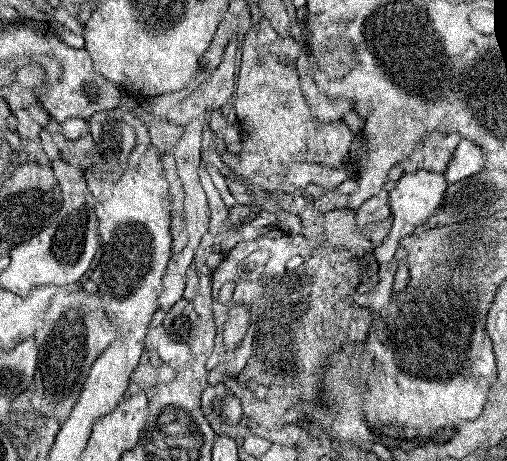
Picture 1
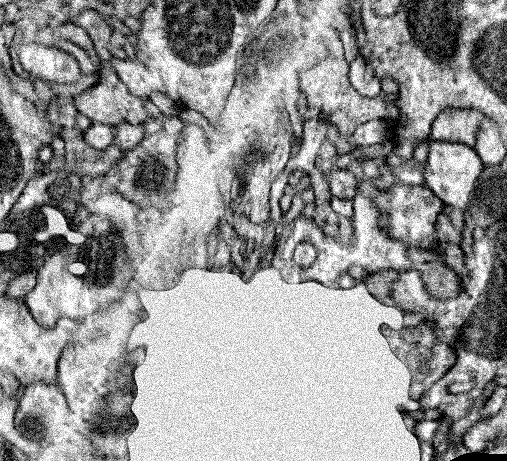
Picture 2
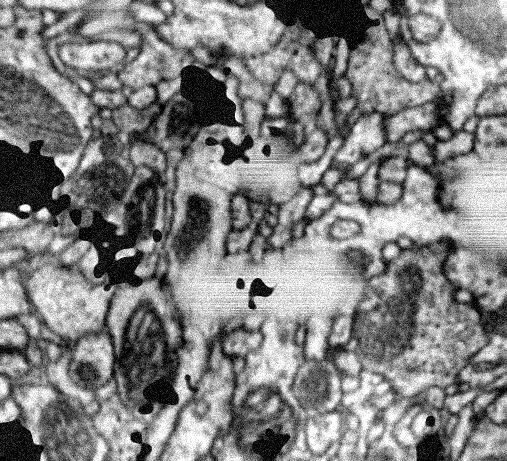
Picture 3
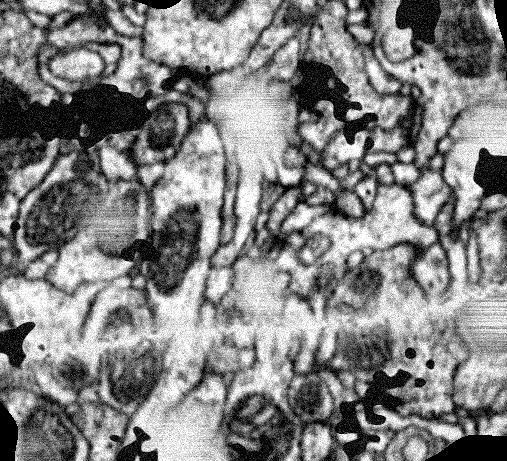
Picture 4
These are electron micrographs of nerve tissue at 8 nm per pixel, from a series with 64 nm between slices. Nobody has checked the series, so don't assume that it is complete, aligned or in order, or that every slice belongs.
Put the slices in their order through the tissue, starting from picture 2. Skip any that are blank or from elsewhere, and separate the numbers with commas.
2, 3, 4, 1

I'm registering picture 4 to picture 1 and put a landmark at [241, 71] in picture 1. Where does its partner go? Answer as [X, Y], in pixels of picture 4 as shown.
[307, 48]

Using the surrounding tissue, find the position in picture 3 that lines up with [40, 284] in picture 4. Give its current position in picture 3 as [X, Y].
[70, 276]

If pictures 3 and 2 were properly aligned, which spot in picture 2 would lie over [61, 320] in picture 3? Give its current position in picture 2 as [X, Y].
[10, 363]

